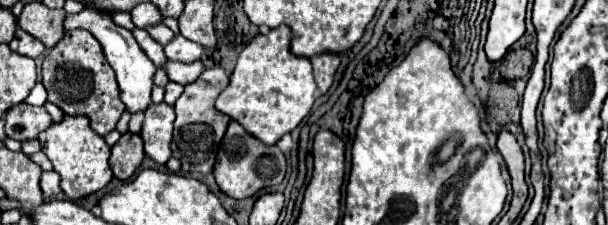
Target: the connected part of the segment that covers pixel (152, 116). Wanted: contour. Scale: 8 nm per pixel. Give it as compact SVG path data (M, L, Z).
M166 102L150 104L144 112L140 138L144 142L146 156L150 156L158 164L166 164L166 168L170 172L178 172L180 162L173 156L170 157L172 124L174 124L174 108L172 106L168 106Z

